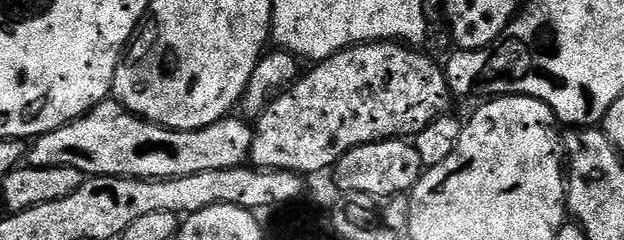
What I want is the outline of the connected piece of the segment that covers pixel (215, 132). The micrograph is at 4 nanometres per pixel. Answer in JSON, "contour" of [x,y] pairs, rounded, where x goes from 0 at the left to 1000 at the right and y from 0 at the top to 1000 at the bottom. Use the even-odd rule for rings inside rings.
{"contour":[[[175,404],[154,446],[146,446],[130,496],[99,521],[72,563],[59,563],[50,583],[42,629],[46,696],[111,696],[125,704],[138,738],[181,729],[183,738],[215,738],[216,746],[271,746],[272,738],[304,738],[304,721],[330,721],[335,704],[375,704],[393,692],[404,642],[405,517],[396,492],[361,488],[309,546],[287,546],[226,496],[213,463],[204,463],[184,408]]]}

